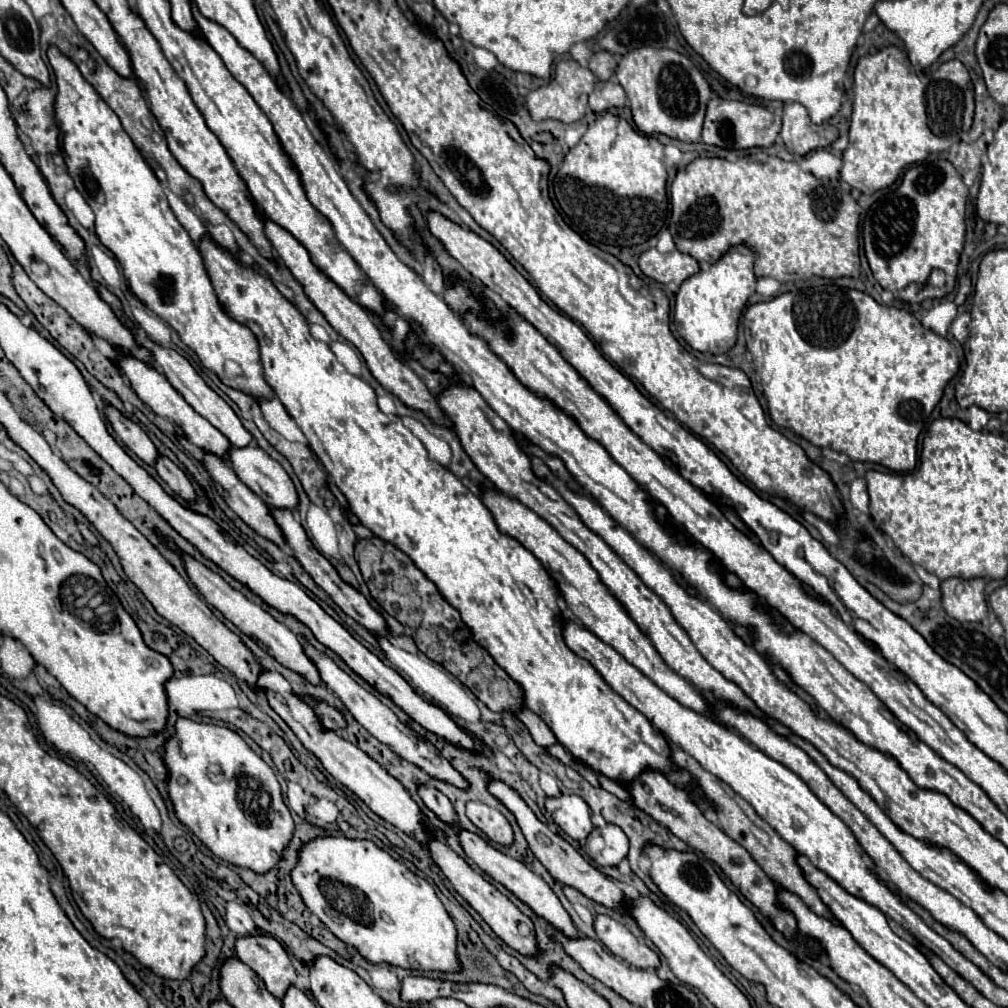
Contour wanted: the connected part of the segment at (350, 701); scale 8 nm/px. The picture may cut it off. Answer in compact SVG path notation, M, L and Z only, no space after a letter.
M304 636L300 638L300 642L302 642L302 648L304 648L304 654L310 658L310 662L314 662L314 666L316 666L316 670L318 670L318 674L320 674L322 684L324 684L326 688L330 688L330 690L344 702L344 706L350 710L350 714L352 714L372 736L376 736L382 744L390 746L398 756L406 758L408 762L412 762L412 764L416 764L416 766L420 766L422 770L426 770L426 772L432 774L434 778L446 780L446 782L450 782L450 784L454 784L454 786L458 786L458 788L466 788L466 786L468 786L468 782L438 754L438 750L436 750L430 742L426 742L422 736L418 736L412 728L404 726L388 706L384 706L374 694L370 694L368 690L364 690L360 684L356 684L350 674L346 674L342 668L338 668L336 662L334 662L332 658L328 658L324 652L318 652Z

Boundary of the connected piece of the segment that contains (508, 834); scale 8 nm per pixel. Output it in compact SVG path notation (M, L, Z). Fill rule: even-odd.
M466 802L466 816L492 842L498 842L504 846L512 844L512 826L496 808L490 808L482 802Z

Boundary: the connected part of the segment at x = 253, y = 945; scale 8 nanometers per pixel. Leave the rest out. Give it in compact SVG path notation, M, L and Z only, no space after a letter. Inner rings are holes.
M244 936L236 940L236 956L250 966L266 984L266 990L282 998L290 986L296 984L296 970L288 952L272 936Z

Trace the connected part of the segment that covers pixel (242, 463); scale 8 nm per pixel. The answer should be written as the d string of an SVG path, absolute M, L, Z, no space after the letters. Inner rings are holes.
M230 446L228 460L236 476L268 506L296 508L298 496L284 468L260 446Z

